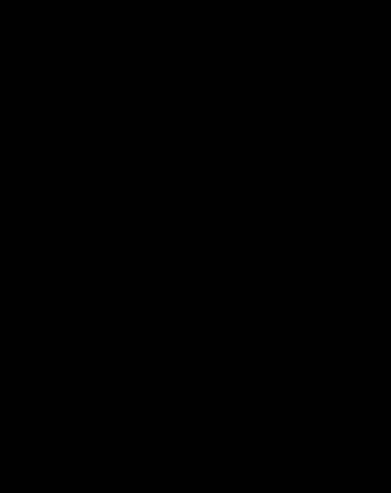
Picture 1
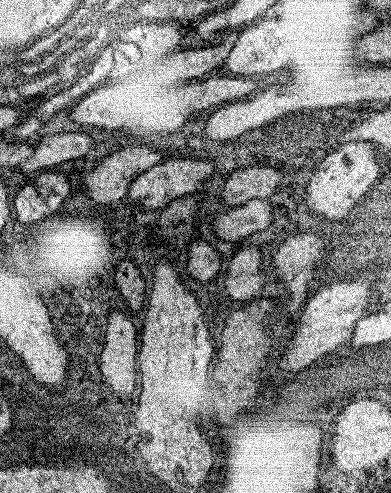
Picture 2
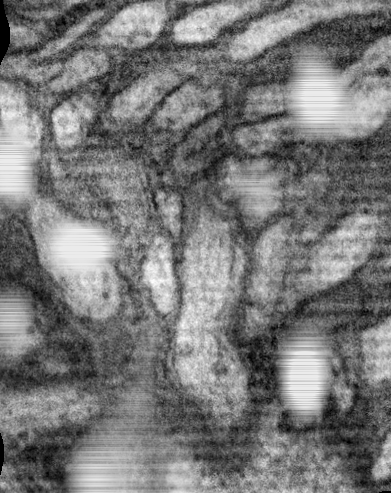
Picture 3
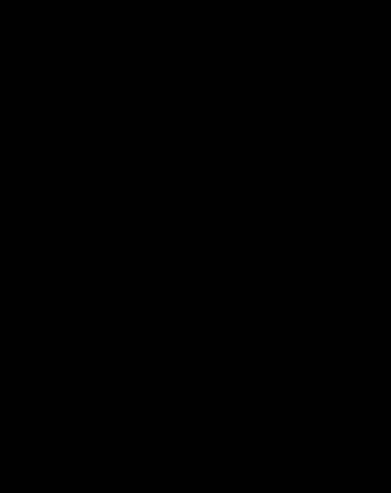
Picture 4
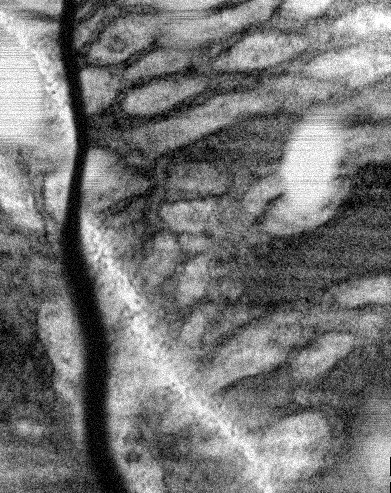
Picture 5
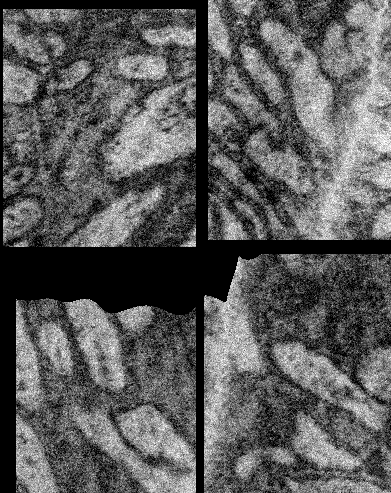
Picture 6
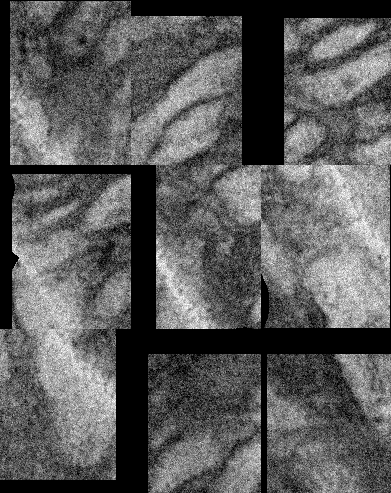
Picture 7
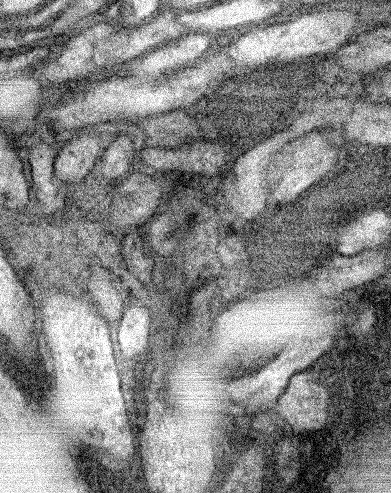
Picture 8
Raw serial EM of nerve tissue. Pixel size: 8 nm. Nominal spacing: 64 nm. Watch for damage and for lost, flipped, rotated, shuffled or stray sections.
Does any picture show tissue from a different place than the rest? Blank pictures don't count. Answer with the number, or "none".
none

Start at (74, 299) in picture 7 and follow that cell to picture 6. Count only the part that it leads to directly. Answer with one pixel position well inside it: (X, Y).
(387, 174)

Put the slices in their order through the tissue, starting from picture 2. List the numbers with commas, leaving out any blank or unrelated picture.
2, 3, 5, 7, 6, 8

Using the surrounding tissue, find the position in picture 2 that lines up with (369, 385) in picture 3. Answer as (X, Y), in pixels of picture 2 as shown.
(330, 474)

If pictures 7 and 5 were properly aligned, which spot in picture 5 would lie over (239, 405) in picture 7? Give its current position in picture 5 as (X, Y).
(301, 309)

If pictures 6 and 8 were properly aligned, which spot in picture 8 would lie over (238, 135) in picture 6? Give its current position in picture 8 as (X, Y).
(124, 16)

